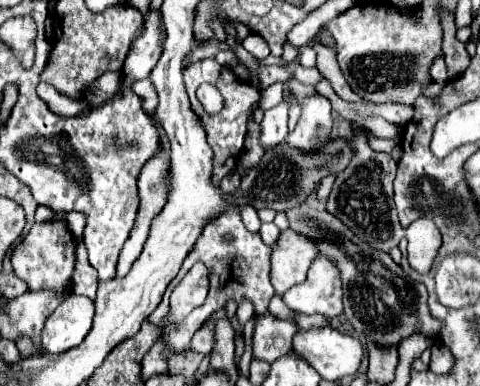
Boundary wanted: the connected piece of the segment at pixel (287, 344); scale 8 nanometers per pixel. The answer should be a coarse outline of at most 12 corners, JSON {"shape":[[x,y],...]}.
{"shape":[[270,313],[254,315],[252,357],[284,357],[298,327]]}

